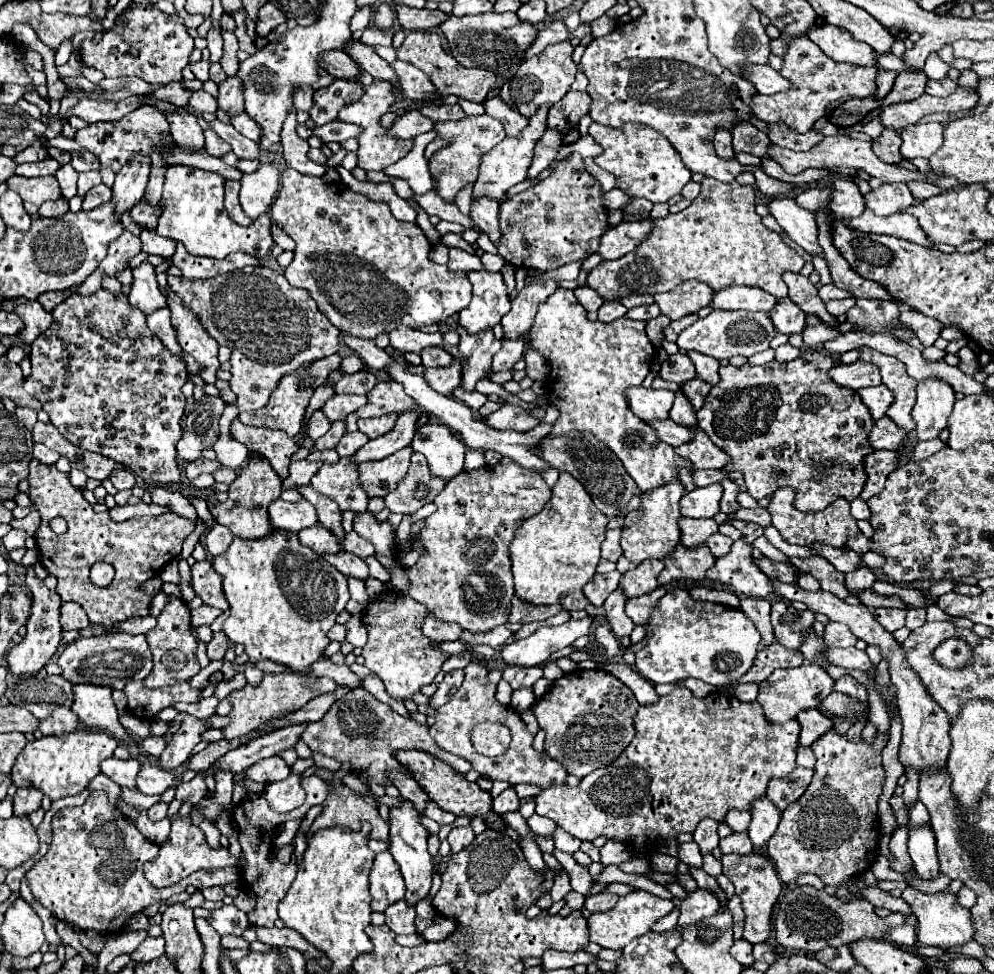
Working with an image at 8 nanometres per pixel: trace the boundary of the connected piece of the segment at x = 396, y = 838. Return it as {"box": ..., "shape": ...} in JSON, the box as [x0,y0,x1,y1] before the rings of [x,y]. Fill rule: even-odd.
{"box":[389,801,433,905],"shape":[[[401,801],[399,805],[389,809],[389,837],[391,837],[391,855],[395,857],[395,861],[401,867],[405,885],[407,885],[407,893],[405,899],[413,905],[419,899],[427,897],[429,889],[431,889],[431,877],[433,877],[433,859],[427,853],[427,839],[429,839],[429,831],[421,825],[419,821],[419,813],[415,811],[415,807],[409,801]]]}

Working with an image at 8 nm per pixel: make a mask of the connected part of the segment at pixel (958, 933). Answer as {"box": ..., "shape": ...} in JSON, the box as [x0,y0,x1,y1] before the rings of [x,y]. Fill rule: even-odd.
{"box":[901,885,973,949],"shape":[[[907,885],[907,889],[901,895],[911,911],[917,917],[919,929],[917,929],[917,941],[921,945],[935,945],[941,949],[949,949],[955,945],[963,945],[967,941],[973,939],[973,927],[971,927],[971,913],[967,909],[963,909],[961,905],[957,905],[957,893],[949,893],[949,891],[939,891],[939,893],[921,893],[919,889]]]}

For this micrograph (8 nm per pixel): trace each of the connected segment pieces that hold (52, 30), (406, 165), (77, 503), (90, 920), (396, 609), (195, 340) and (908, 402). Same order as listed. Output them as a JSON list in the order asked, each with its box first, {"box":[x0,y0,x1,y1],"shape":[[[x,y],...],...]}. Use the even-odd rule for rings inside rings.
[{"box":[29,13,101,49],"shape":[[[41,13],[41,19],[39,21],[31,19],[29,25],[37,33],[37,37],[53,49],[57,49],[63,39],[71,39],[79,31],[89,31],[89,29],[93,29],[95,33],[101,31],[99,21],[89,21],[89,17],[75,17],[65,13],[55,13],[55,15]]]},{"box":[384,131,437,195],"shape":[[[433,131],[415,137],[415,145],[413,145],[411,153],[409,153],[405,159],[397,161],[395,165],[387,167],[387,169],[384,170],[385,174],[405,179],[417,195],[423,195],[423,193],[431,191],[431,173],[429,173],[427,159],[425,159],[423,153],[425,153],[425,147],[427,147],[435,137],[437,137],[437,133],[433,133]]]},{"box":[29,459,195,633],"shape":[[[37,459],[29,465],[29,499],[41,515],[41,525],[35,533],[39,559],[43,567],[57,577],[57,593],[63,601],[79,603],[91,625],[101,625],[107,633],[121,621],[131,617],[147,617],[153,595],[141,591],[141,585],[153,577],[159,577],[161,569],[181,553],[181,545],[187,535],[193,533],[195,521],[175,513],[159,517],[135,517],[117,523],[109,517],[109,511],[95,513],[85,501],[81,491],[71,485],[69,475],[55,469],[55,465],[43,465]],[[53,517],[65,517],[69,529],[63,535],[55,535],[49,527]],[[99,563],[111,563],[115,567],[115,579],[109,587],[95,587],[89,579],[89,569]]]},{"box":[27,791,241,935],"shape":[[[91,791],[87,801],[81,807],[65,807],[53,817],[51,847],[49,847],[47,855],[33,869],[27,871],[27,879],[29,879],[29,887],[33,891],[33,897],[43,907],[47,907],[59,921],[71,923],[83,931],[93,929],[99,935],[121,931],[125,921],[131,915],[143,911],[151,903],[159,903],[163,899],[169,899],[175,893],[185,891],[189,885],[193,885],[197,889],[205,889],[205,887],[213,887],[213,885],[223,887],[227,883],[237,883],[241,879],[241,875],[237,875],[235,867],[225,867],[225,869],[217,869],[217,871],[203,869],[203,871],[195,871],[193,875],[179,881],[177,885],[171,885],[167,889],[157,889],[143,875],[143,865],[149,859],[153,859],[155,855],[157,855],[157,845],[147,841],[139,833],[139,829],[117,807],[111,807],[107,793],[105,791]]]},{"box":[363,591,449,701],"shape":[[[385,591],[379,597],[371,599],[363,611],[363,625],[367,627],[369,639],[363,647],[365,667],[375,671],[385,683],[389,695],[397,701],[413,697],[423,685],[431,683],[441,671],[449,653],[443,653],[435,641],[427,639],[421,633],[421,623],[427,615],[427,609],[413,601],[409,595]]]},{"box":[163,289,219,383],"shape":[[[167,289],[163,295],[167,301],[167,307],[171,309],[171,323],[177,333],[177,341],[179,341],[181,349],[185,353],[193,355],[195,361],[203,365],[201,379],[205,383],[215,383],[217,381],[215,371],[219,367],[217,341],[213,337],[209,337],[209,333],[201,325],[201,319],[193,311],[189,311],[189,307],[185,307],[183,301],[175,293],[169,293],[169,289]]]},{"box":[859,347,917,431],"shape":[[[863,347],[859,351],[861,351],[863,361],[869,361],[869,363],[873,363],[873,365],[877,365],[881,369],[883,383],[895,395],[895,401],[893,401],[891,409],[887,411],[887,417],[891,417],[905,431],[913,431],[915,421],[911,417],[911,409],[915,405],[915,383],[917,381],[907,375],[907,369],[899,359],[887,357],[887,355],[879,353],[879,351],[871,351],[867,347]]]}]

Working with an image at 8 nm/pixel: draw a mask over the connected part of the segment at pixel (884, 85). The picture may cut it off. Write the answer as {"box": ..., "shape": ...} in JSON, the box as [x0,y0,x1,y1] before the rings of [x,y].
{"box":[874,66,898,99],"shape":[[[879,66],[877,68],[879,72],[877,76],[877,90],[874,96],[876,99],[882,99],[890,93],[898,73],[883,70]]]}

